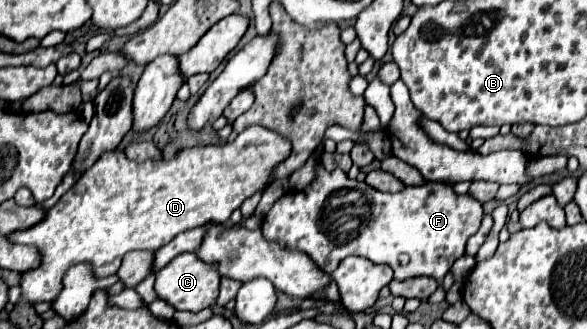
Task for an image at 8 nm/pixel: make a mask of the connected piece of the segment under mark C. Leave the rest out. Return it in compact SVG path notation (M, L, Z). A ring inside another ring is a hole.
M184 252L182 256L176 256L174 260L170 260L170 264L166 268L160 268L156 272L154 288L158 292L158 298L172 304L176 310L198 312L202 308L216 304L220 278L222 276L218 276L218 264L202 264L202 260L198 260L196 252Z

